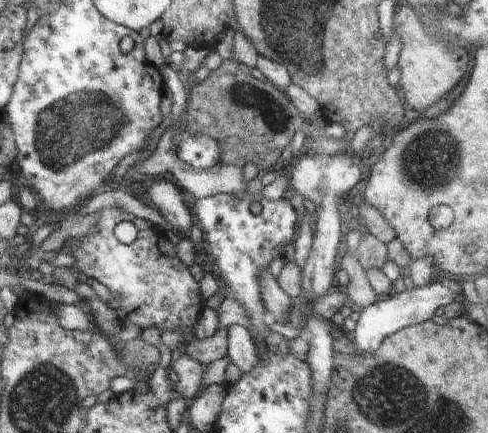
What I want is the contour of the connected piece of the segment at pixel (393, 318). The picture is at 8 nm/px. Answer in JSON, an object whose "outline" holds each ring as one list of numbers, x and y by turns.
{"outline":[[440,280,430,282,428,286,414,287,403,290,401,293,394,292,391,297,380,298,375,303,366,306,362,313,355,315,357,326,348,333,351,344,355,346,355,354,371,354,377,350,387,336,409,325,418,325,429,320,439,306,447,306,456,298,456,294,440,283]]}

